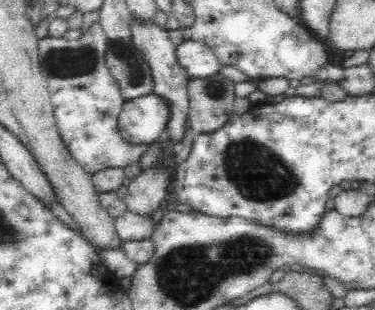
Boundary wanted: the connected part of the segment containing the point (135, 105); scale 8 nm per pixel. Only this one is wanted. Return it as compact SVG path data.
M151 92L126 100L118 120L120 135L131 144L149 145L161 139L171 116L171 104Z

